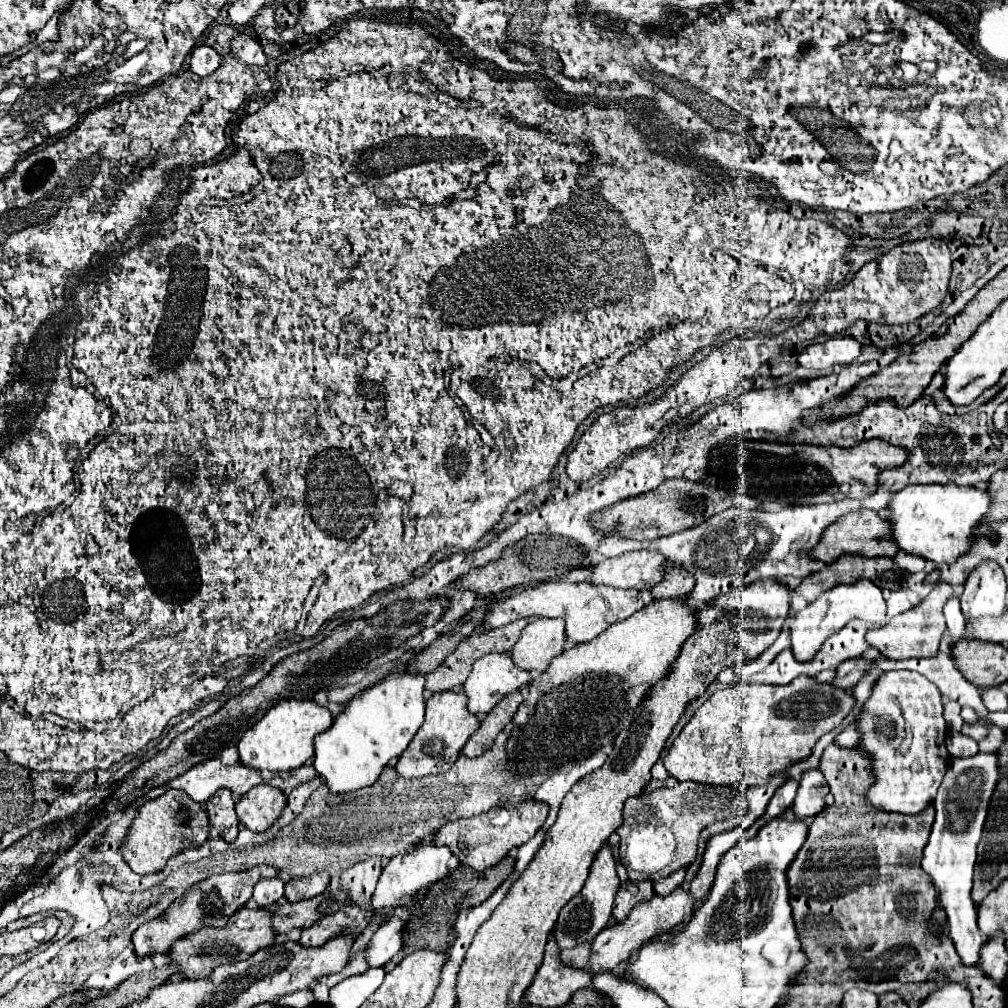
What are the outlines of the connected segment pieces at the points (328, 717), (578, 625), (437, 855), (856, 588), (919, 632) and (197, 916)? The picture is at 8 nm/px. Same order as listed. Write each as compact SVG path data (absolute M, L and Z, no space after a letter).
M284 700L274 706L256 726L252 726L240 740L240 760L244 766L254 770L270 772L288 772L304 766L312 756L314 736L326 732L332 726L334 718L326 706L320 706L314 700Z
M554 580L554 582L542 582L538 586L526 588L522 592L514 592L506 598L492 602L482 620L482 628L490 630L490 628L510 624L512 620L530 618L530 616L562 618L566 622L568 640L580 644L580 642L590 642L592 638L602 634L612 624L626 620L628 616L632 616L634 612L638 612L642 608L644 608L644 600L638 590L620 590L620 588L598 586L598 584L590 584L590 582L572 584L572 582L564 582L564 580Z
M418 844L418 846L410 848L404 856L392 858L384 866L380 882L370 900L372 914L390 918L396 908L404 908L410 918L424 916L424 910L416 898L420 892L428 892L436 882L442 882L450 876L450 868L448 868L450 858L452 858L452 852L448 846L434 846L434 844Z
M866 578L850 586L842 584L832 590L826 590L792 620L790 634L792 634L794 658L798 662L810 662L814 654L822 648L822 644L828 640L828 636L842 630L854 618L862 618L866 622L880 622L884 616L886 616L886 602L882 598L882 590Z
M936 584L934 590L928 594L928 598L924 598L924 602L920 606L893 617L884 628L870 630L866 634L868 644L878 648L880 654L884 658L890 658L890 660L932 658L932 656L936 656L936 652L940 648L940 640L942 640L944 628L946 628L942 608L948 602L950 594L952 594L952 588L948 584Z
M254 866L250 870L244 872L236 872L236 874L216 874L206 878L204 882L198 882L196 886L192 886L190 890L186 890L186 894L182 898L178 898L178 902L174 902L164 916L154 918L150 922L146 922L144 926L140 926L134 936L132 936L132 944L136 950L138 958L146 958L152 956L154 952L166 954L172 944L188 934L198 932L202 926L214 926L214 928L222 928L226 926L228 918L240 910L244 906L244 902L248 902L252 898L252 888L260 878L270 878L276 876L276 868L270 866Z

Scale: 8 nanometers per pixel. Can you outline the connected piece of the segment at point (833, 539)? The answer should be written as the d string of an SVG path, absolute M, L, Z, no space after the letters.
M858 510L852 512L850 516L842 518L840 522L828 526L828 530L822 534L820 544L810 552L816 560L820 562L834 562L838 560L842 554L866 554L866 556L886 556L886 558L894 558L898 554L898 544L890 542L890 538L886 538L886 532L890 534L890 522L886 522L886 516L882 516L880 512L874 510Z

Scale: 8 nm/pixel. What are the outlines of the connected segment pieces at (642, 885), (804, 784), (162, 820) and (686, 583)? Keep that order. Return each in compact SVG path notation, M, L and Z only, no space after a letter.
M644 880L644 882L624 882L616 894L614 906L612 906L612 916L616 922L624 922L630 914L630 910L640 904L646 902L654 896L652 890L652 882Z
M806 770L794 802L794 816L806 820L822 814L826 810L824 798L828 792L828 782L820 770Z
M168 790L164 796L146 802L130 826L128 842L122 846L122 856L136 874L160 872L166 862L190 846L202 846L210 840L210 822L206 810L188 798L182 790Z
M672 566L666 570L666 578L664 582L656 584L652 588L652 594L656 600L660 598L678 598L678 596L686 596L692 592L696 580L690 572L686 572L682 566Z

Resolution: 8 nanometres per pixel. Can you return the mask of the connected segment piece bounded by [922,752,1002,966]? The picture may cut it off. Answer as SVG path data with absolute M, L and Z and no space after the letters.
M978 752L970 758L950 760L944 782L938 788L938 796L934 800L936 820L932 826L930 842L924 848L922 870L932 876L938 896L946 908L948 936L952 938L954 948L964 966L978 966L980 948L984 942L976 924L976 906L970 900L970 890L972 890L972 872L976 864L976 846L982 836L994 786L1000 780L1002 772L998 770L996 754Z

